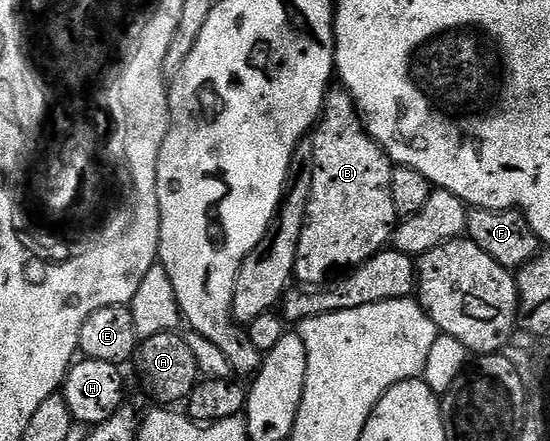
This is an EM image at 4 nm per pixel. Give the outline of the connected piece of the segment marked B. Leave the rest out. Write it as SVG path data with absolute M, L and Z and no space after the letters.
M328 88L327 98L323 101L323 112L320 113L318 122L314 126L310 142L315 170L305 223L297 247L293 277L300 286L319 287L328 280L327 273L333 272L334 269L350 271L356 265L365 263L373 255L382 253L388 248L395 232L397 214L393 207L391 186L393 162L384 149L367 133L367 129L363 126L363 118L355 108L355 100L346 89Z

